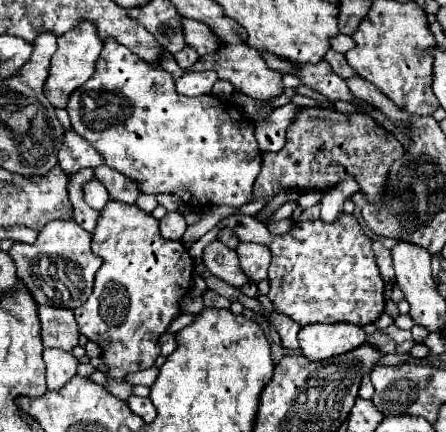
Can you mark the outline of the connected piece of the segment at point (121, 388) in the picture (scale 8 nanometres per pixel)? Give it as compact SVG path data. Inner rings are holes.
M108 201L106 209L102 209L102 217L98 219L96 231L92 235L92 251L102 257L104 265L96 273L94 293L84 305L74 309L74 315L80 335L86 335L102 351L100 359L108 367L104 389L114 397L128 401L132 395L132 385L126 381L126 375L152 367L160 355L158 339L182 313L182 299L192 285L194 261L190 259L182 241L166 241L158 233L158 221L150 213L138 211L136 205L118 205L118 201Z

